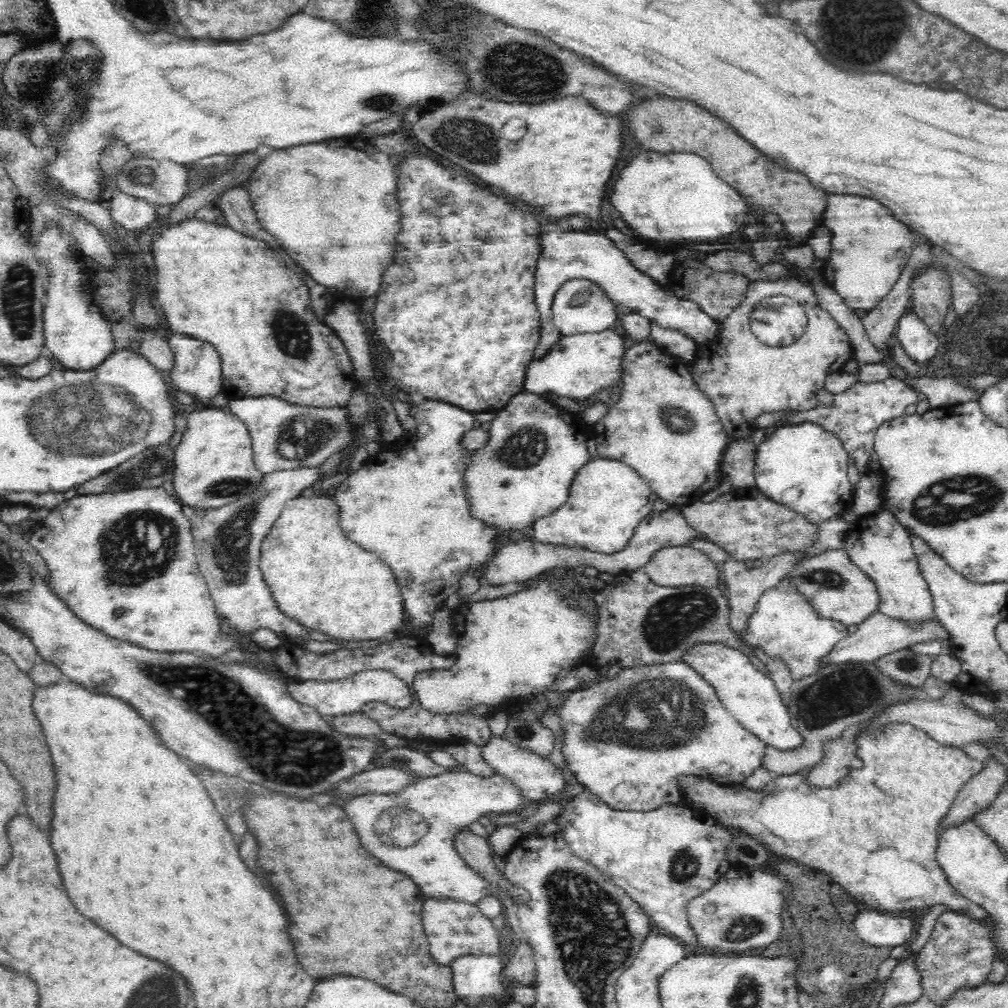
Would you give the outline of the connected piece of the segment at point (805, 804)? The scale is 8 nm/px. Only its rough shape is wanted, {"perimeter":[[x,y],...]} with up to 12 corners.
{"perimeter":[[776,790],[762,800],[762,824],[784,840],[831,831],[816,792]]}

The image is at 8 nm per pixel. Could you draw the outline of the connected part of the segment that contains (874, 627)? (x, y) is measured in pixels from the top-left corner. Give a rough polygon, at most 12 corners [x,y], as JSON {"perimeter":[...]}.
{"perimeter":[[880,611],[821,660],[876,662],[918,642],[944,638],[937,621],[912,624]]}

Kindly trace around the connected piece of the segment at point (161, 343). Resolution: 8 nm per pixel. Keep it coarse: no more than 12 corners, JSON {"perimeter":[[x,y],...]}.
{"perimeter":[[137,329],[142,353],[165,375],[174,351],[158,331]]}

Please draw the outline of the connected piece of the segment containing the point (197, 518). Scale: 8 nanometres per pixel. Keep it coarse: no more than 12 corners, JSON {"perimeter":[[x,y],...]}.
{"perimeter":[[320,466],[269,472],[226,506],[183,505],[218,618],[238,641],[310,628],[282,613],[259,564],[286,503]]}

